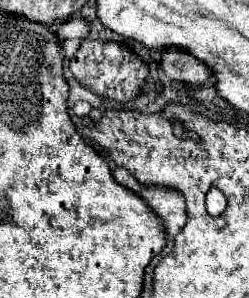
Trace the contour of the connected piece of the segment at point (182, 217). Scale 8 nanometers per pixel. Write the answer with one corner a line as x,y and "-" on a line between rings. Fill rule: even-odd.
116,168
114,178
124,188
136,192
152,208
152,212
164,222
164,232
168,236
176,236
180,232
180,228
186,226
188,216
186,216
184,198
180,192
174,192
170,188
142,186
142,184
138,184
138,180
134,180
130,176
130,172
126,172
126,168

